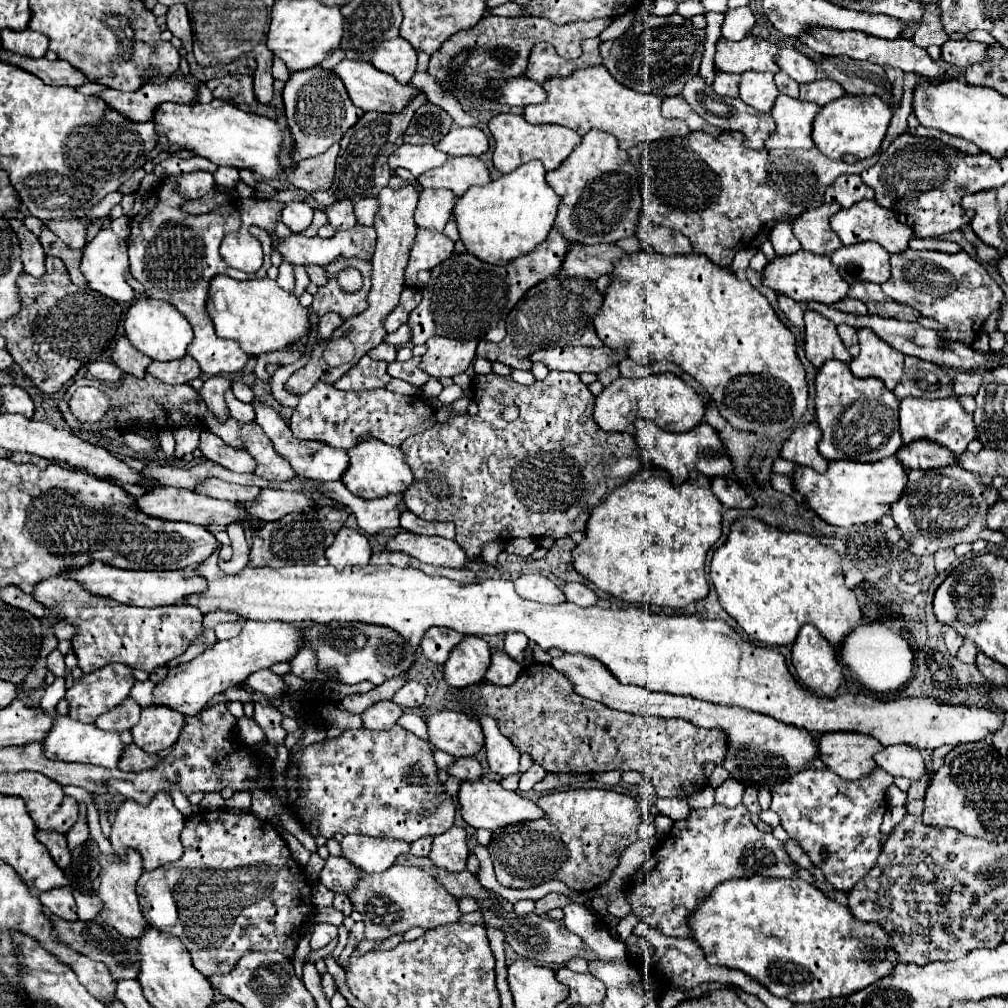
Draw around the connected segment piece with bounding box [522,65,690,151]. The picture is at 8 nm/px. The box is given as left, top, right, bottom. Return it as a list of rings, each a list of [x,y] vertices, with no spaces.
[[[604,65],[578,69],[564,79],[548,79],[542,83],[546,91],[546,101],[540,105],[528,105],[524,109],[524,119],[528,123],[556,123],[586,135],[590,129],[600,129],[618,139],[618,145],[626,151],[646,141],[658,141],[668,137],[684,137],[690,133],[684,121],[664,119],[660,113],[662,99],[656,95],[644,95],[620,85]]]

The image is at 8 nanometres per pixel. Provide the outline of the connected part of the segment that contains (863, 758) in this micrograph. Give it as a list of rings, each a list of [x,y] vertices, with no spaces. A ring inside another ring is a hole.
[[[824,733],[818,739],[818,757],[830,771],[842,779],[854,781],[870,775],[876,769],[874,753],[882,749],[882,743],[860,733]]]

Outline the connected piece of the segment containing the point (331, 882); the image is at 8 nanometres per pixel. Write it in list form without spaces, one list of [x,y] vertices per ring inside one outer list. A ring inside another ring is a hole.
[[[330,857],[326,861],[324,871],[320,873],[320,883],[324,883],[334,893],[350,895],[352,889],[356,889],[356,883],[360,881],[360,875],[362,875],[362,871],[356,869],[352,863],[348,863],[348,859]]]

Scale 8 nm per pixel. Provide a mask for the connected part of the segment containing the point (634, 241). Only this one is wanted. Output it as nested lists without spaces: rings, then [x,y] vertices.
[[[630,237],[630,239],[622,239],[622,241],[618,241],[616,243],[620,249],[624,249],[626,253],[638,253],[638,251],[642,251],[644,247],[642,247],[642,243],[638,241],[638,237]]]

